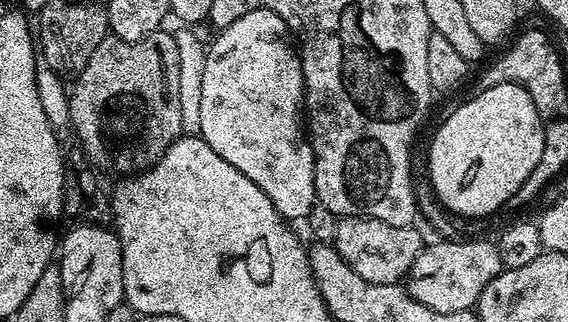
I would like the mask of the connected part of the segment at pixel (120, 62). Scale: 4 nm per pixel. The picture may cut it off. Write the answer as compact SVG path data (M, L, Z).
M158 31L147 35L138 41L124 41L112 35L103 39L103 43L99 43L99 47L95 47L95 51L91 54L91 59L87 59L87 67L83 67L83 71L78 73L72 82L73 94L69 97L69 121L73 124L73 129L77 132L77 137L81 140L81 145L85 148L85 153L89 156L88 164L94 170L102 169L105 173L121 173L117 175L136 175L142 173L143 170L151 168L156 161L165 156L167 147L171 147L171 143L182 136L181 112L179 111L179 83L180 83L180 61L179 47L177 46L176 36L172 32Z

